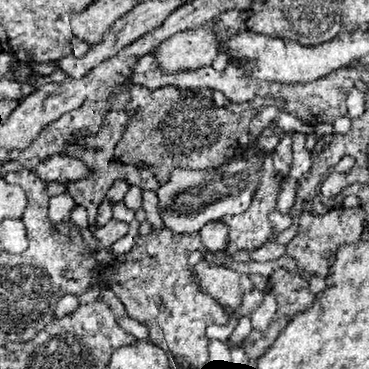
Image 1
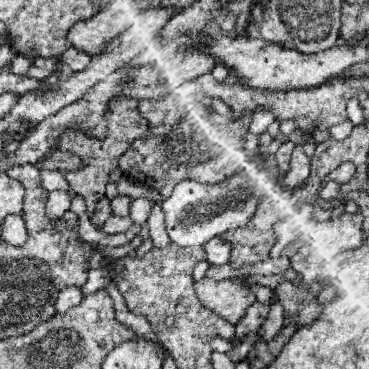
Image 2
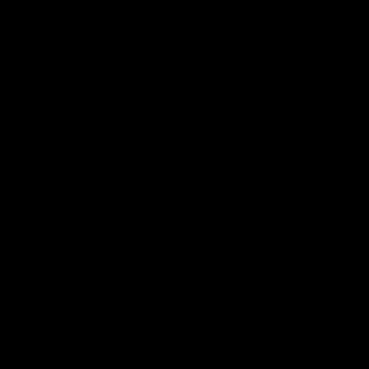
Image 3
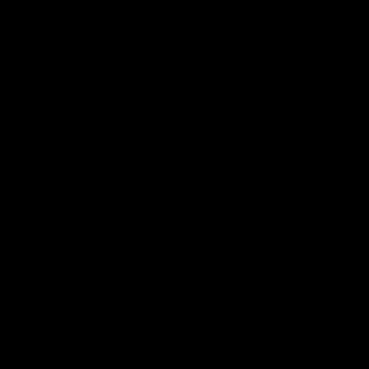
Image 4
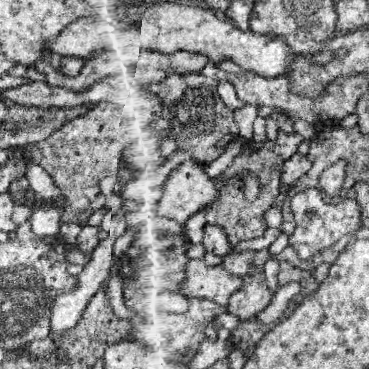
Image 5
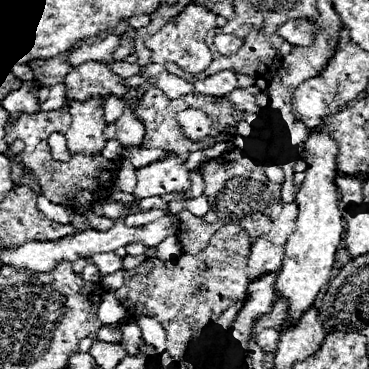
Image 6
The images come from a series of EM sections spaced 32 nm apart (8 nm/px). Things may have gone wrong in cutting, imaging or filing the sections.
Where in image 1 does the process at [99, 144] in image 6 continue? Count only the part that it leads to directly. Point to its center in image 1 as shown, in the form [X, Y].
[222, 286]

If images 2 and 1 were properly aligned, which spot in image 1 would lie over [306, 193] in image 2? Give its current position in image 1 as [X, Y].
[307, 186]

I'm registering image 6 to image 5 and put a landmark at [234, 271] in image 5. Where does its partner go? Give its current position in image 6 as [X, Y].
[107, 103]

